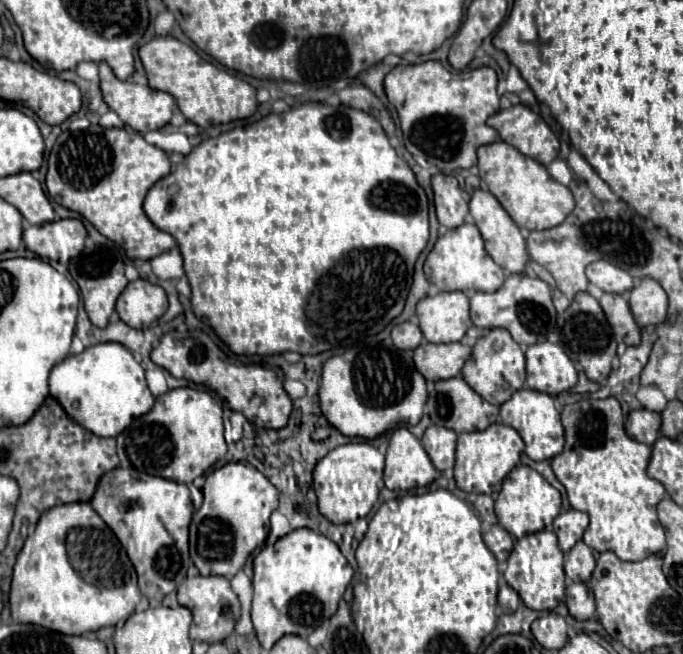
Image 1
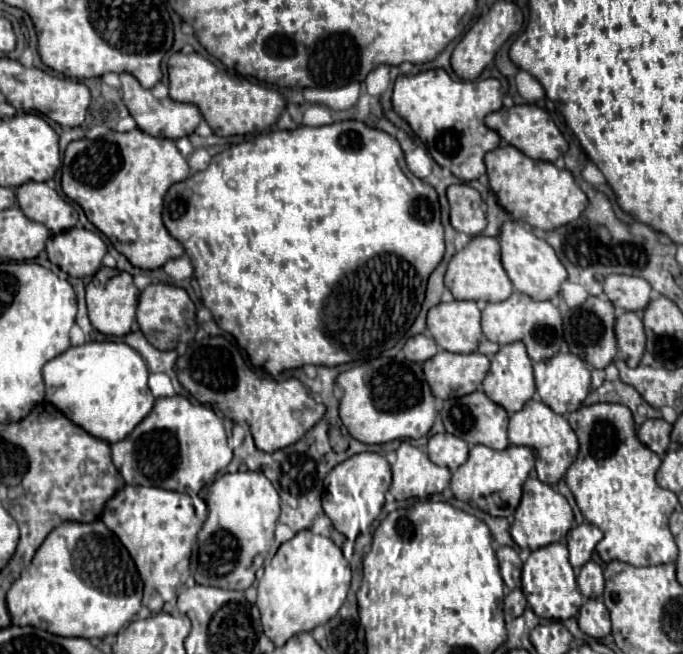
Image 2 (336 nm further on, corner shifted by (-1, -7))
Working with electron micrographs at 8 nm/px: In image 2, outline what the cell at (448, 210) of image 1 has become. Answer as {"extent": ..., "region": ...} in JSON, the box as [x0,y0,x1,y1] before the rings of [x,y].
{"extent":[447,184,485,236],"region":[[[453,184],[447,188],[451,206],[451,226],[463,234],[477,236],[485,228],[483,200],[479,206],[479,192],[467,184]]]}

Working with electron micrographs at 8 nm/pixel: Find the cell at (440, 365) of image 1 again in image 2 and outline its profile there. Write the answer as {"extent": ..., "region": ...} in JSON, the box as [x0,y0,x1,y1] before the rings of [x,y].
{"extent":[423,350,489,400],"region":[[[441,350],[423,364],[427,384],[441,400],[475,392],[481,386],[487,370],[489,358],[481,352],[453,354]]]}

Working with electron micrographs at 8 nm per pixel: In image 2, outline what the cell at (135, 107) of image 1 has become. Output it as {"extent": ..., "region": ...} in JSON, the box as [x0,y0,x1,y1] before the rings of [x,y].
{"extent":[121,74,201,140],"region":[[[121,74],[121,84],[123,84],[123,104],[129,108],[129,114],[137,122],[137,128],[151,134],[151,136],[179,140],[183,136],[189,136],[197,128],[197,124],[201,122],[201,114],[195,104],[183,104],[183,102],[175,102],[171,98],[165,98],[165,100],[155,98],[161,99],[169,96],[168,85],[162,82],[159,82],[151,90],[147,90],[147,88],[141,88],[141,84],[131,74]]]}

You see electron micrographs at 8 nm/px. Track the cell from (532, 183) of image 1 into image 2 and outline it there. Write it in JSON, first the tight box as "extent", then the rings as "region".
{"extent":[485,146,587,232],"region":[[[499,146],[485,154],[489,186],[495,192],[499,204],[511,214],[513,220],[525,222],[531,228],[541,228],[545,232],[565,226],[587,208],[585,192],[575,184],[569,170],[559,170],[551,162],[529,160],[523,152],[513,146]]]}

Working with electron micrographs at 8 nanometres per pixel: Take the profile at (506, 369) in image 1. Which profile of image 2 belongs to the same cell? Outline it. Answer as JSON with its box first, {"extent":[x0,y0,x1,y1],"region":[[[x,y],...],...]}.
{"extent":[483,342,535,414],"region":[[[511,342],[499,348],[499,352],[491,358],[491,368],[483,380],[483,392],[495,402],[501,404],[509,414],[523,408],[527,400],[533,398],[535,380],[533,380],[533,366],[527,356],[523,342]]]}

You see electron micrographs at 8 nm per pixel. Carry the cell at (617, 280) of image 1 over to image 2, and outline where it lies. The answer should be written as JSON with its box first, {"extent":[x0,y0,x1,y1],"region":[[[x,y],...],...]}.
{"extent":[603,274,651,310],"region":[[[609,274],[603,282],[603,292],[619,310],[643,310],[651,300],[649,282],[639,276]]]}

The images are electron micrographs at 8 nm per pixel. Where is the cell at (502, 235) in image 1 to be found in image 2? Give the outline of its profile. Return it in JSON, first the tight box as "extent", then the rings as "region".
{"extent":[499,220,567,300],"region":[[[507,220],[501,224],[499,232],[499,244],[501,244],[501,264],[511,278],[515,290],[531,296],[533,300],[549,300],[555,296],[561,288],[561,284],[567,280],[567,270],[557,258],[555,250],[541,238],[537,238],[525,224]]]}

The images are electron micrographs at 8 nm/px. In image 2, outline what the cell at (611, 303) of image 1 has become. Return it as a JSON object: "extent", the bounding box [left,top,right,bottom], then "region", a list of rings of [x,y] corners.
{"extent":[615,312,645,368],"region":[[[639,312],[619,314],[615,320],[615,336],[621,358],[627,362],[627,366],[635,368],[645,350],[645,332],[641,314]]]}

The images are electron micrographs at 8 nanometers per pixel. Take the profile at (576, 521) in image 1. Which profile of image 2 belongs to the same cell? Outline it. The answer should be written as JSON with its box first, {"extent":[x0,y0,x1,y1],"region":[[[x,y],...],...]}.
{"extent":[567,522,603,568],"region":[[[583,522],[575,528],[569,530],[567,534],[567,546],[569,546],[569,562],[573,568],[581,568],[585,562],[591,560],[591,554],[595,550],[595,544],[603,538],[603,532],[589,524]]]}

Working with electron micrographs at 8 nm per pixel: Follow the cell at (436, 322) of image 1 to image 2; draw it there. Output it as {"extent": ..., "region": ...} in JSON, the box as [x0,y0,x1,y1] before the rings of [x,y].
{"extent":[427,302,483,352],"region":[[[475,302],[437,304],[427,312],[427,328],[437,346],[447,352],[475,352],[483,332],[479,326],[479,306]]]}

